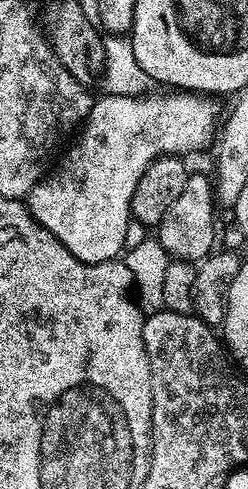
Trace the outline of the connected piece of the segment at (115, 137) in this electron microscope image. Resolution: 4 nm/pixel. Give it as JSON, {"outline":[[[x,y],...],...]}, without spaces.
{"outline":[[[163,91],[161,93],[163,94],[150,94],[133,97],[124,97],[123,95],[117,94],[98,96],[96,100],[94,100],[89,116],[86,117],[83,122],[83,128],[80,130],[80,133],[82,132],[81,138],[70,147],[69,154],[67,154],[57,166],[54,164],[51,172],[42,177],[41,180],[38,181],[37,186],[29,192],[27,198],[29,214],[33,216],[40,225],[47,227],[47,231],[51,231],[51,235],[55,235],[55,239],[59,239],[59,243],[63,243],[63,247],[67,247],[67,251],[71,251],[71,255],[75,255],[81,261],[86,261],[88,265],[91,263],[103,263],[104,261],[114,260],[114,258],[125,249],[124,235],[127,233],[128,225],[131,220],[131,214],[129,211],[131,195],[135,195],[135,183],[139,183],[143,171],[147,171],[147,167],[152,161],[162,155],[185,155],[190,151],[204,150],[207,146],[205,144],[207,144],[212,137],[214,140],[215,130],[219,125],[219,117],[217,121],[217,105],[213,102],[216,100],[214,100],[212,96],[202,95],[200,93],[191,93],[188,91]]]}

